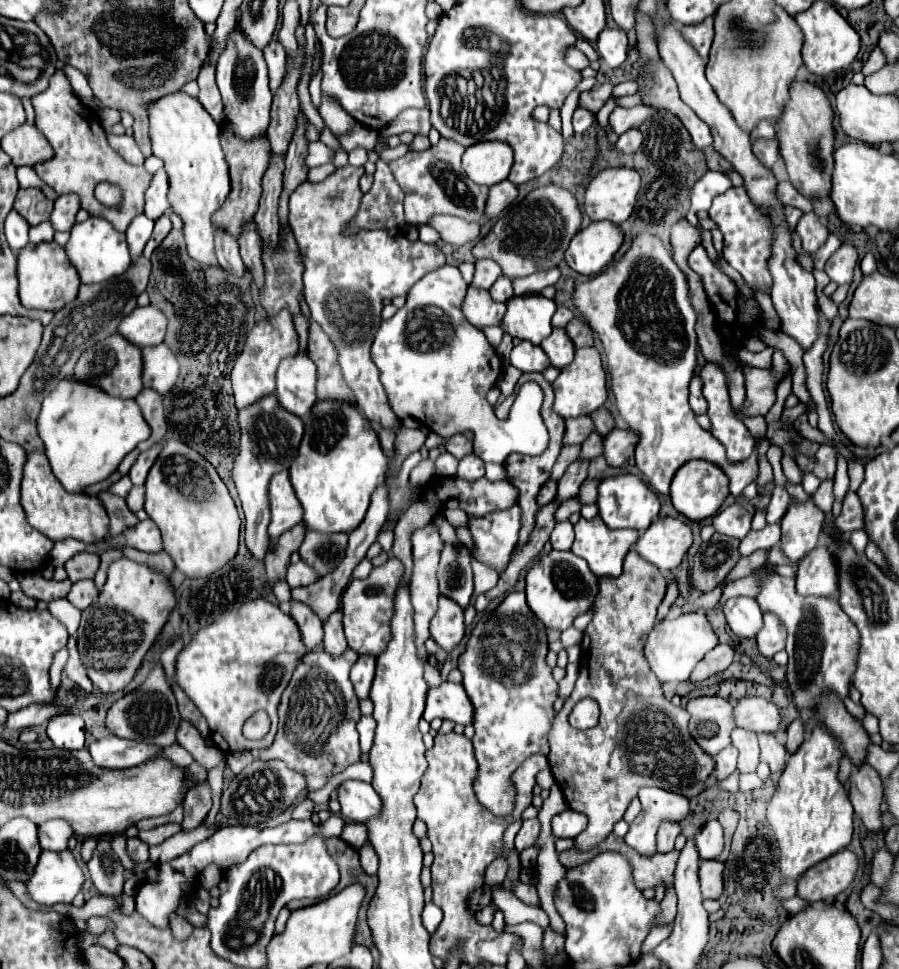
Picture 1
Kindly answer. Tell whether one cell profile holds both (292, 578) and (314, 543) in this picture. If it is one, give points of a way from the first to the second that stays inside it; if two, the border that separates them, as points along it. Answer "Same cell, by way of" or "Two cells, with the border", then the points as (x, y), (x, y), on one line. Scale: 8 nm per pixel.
Two cells, with the border (301, 560), (307, 563), (307, 565), (310, 565), (314, 569), (314, 572), (317, 572), (319, 574), (320, 578)

